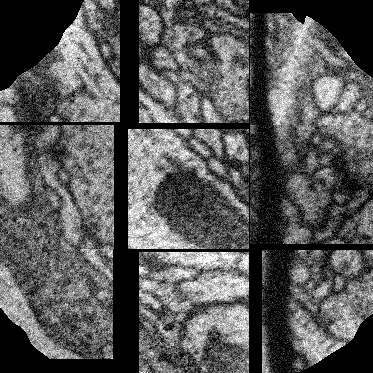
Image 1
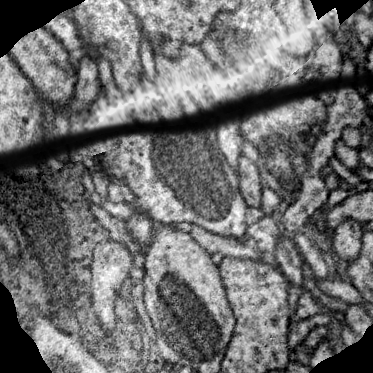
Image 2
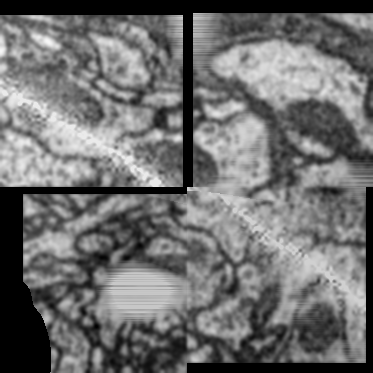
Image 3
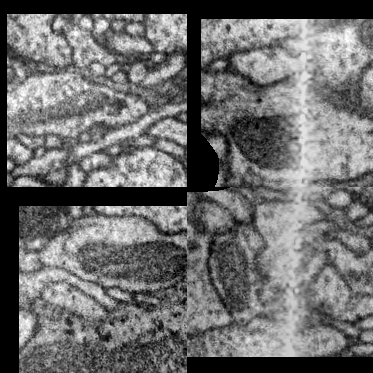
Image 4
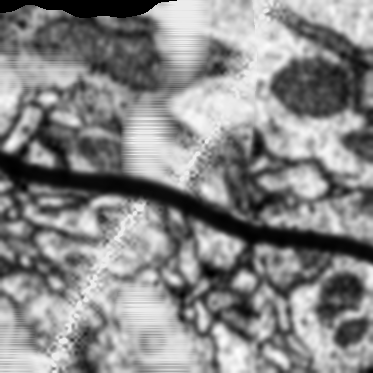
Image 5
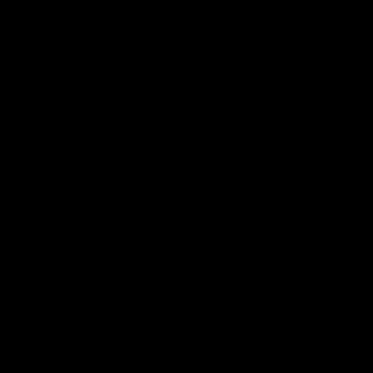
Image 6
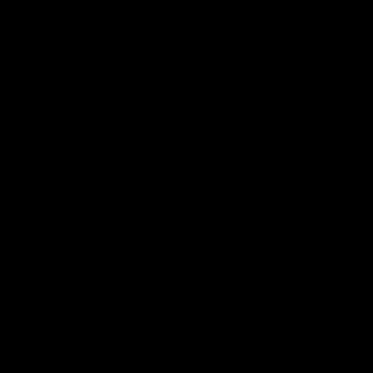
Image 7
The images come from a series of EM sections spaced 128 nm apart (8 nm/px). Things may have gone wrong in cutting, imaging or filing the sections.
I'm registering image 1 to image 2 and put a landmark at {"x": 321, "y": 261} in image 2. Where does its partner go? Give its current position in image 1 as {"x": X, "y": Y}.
{"x": 298, "y": 262}

